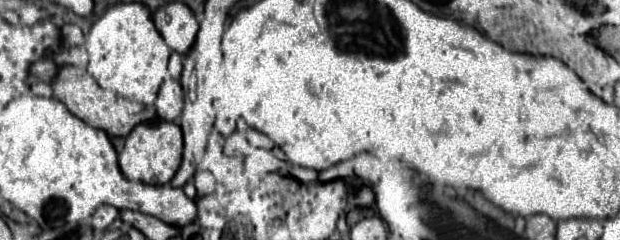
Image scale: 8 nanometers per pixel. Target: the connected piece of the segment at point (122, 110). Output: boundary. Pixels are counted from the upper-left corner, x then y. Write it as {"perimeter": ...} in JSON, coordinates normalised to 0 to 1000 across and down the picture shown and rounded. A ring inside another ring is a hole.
{"perimeter":[[[94,275],[94,308],[84,342],[84,375],[87,375],[87,400],[100,433],[106,433],[106,450],[119,483],[126,483],[129,500],[135,500],[139,517],[145,517],[152,533],[174,550],[177,567],[203,567],[219,517],[252,492],[248,442],[232,442],[232,433],[194,408],[177,375],[161,367],[152,333],[135,317],[132,283],[123,283],[123,275]]]}

